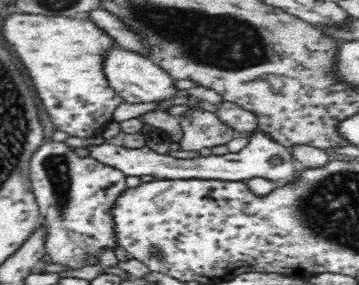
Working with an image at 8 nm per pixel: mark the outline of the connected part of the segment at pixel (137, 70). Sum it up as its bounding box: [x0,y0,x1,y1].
[102,45,178,103]

